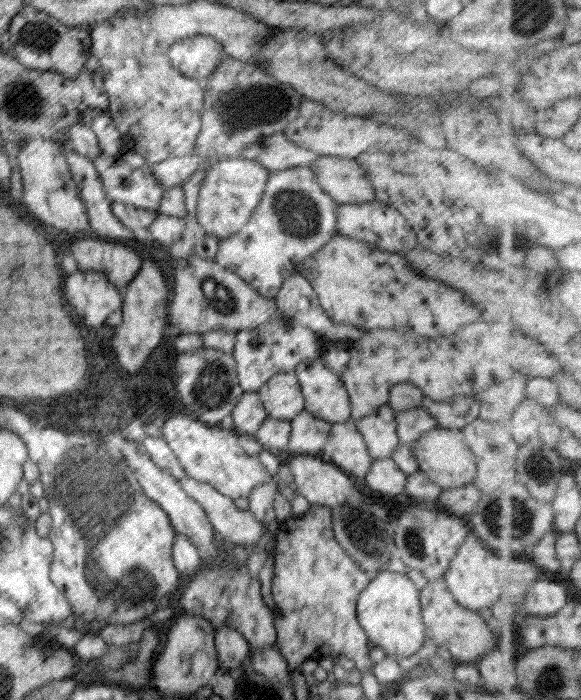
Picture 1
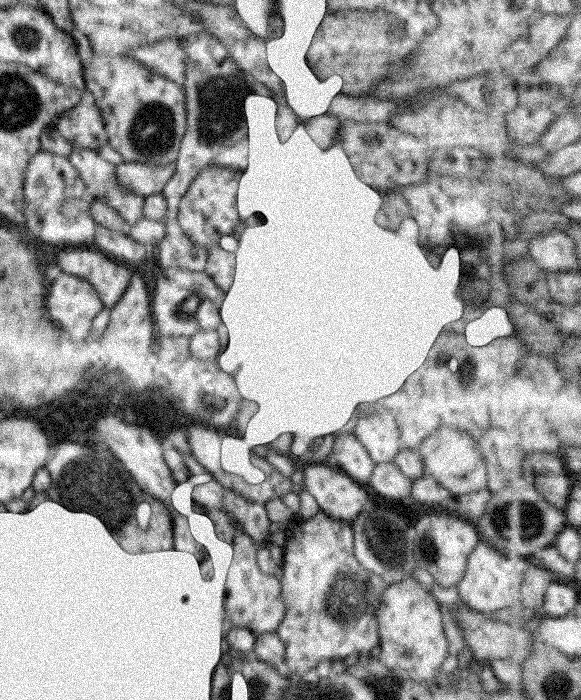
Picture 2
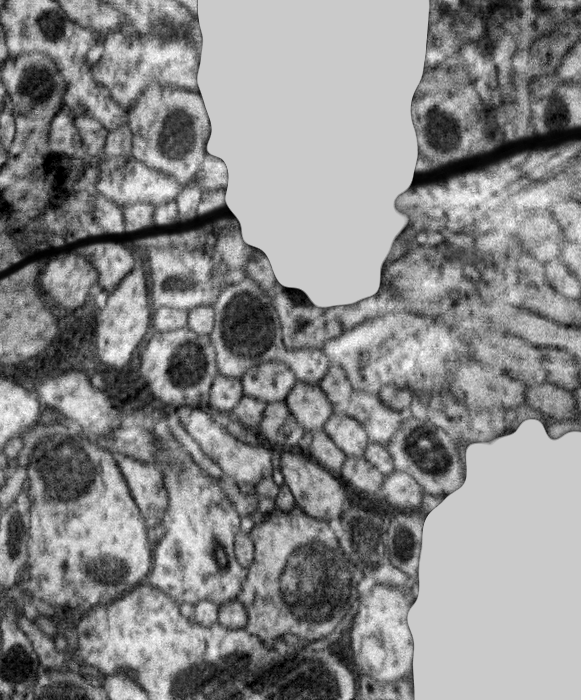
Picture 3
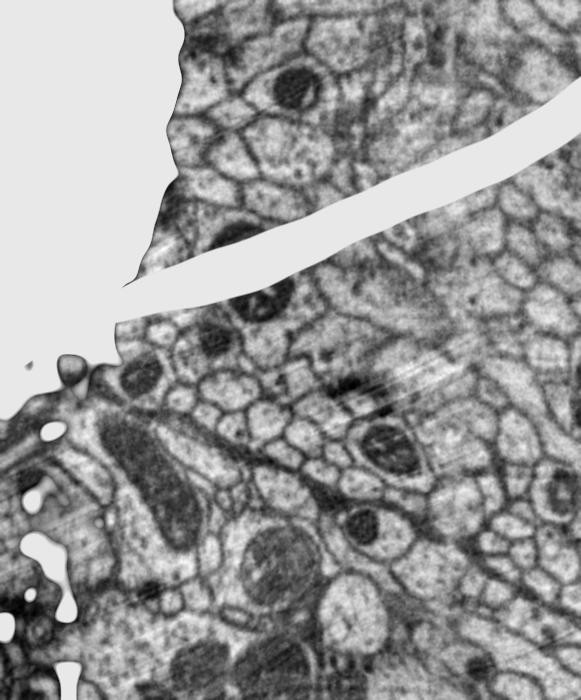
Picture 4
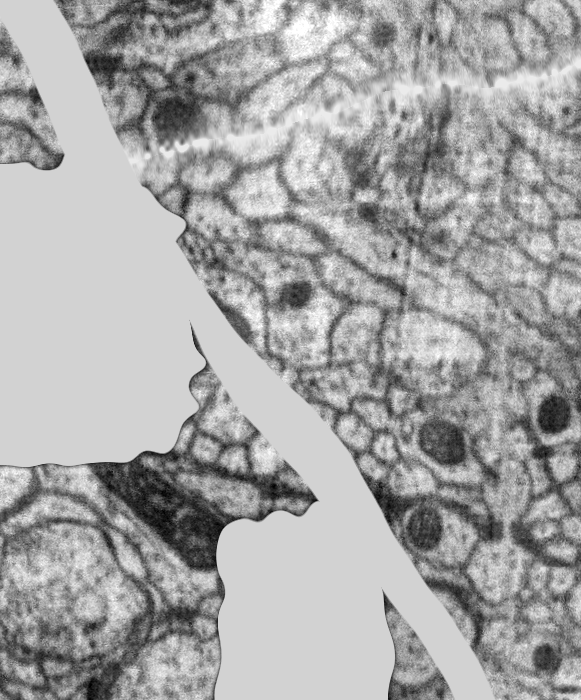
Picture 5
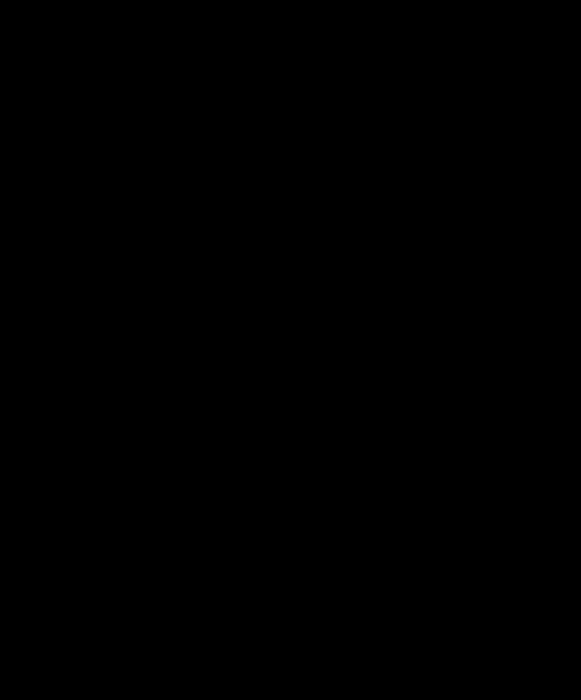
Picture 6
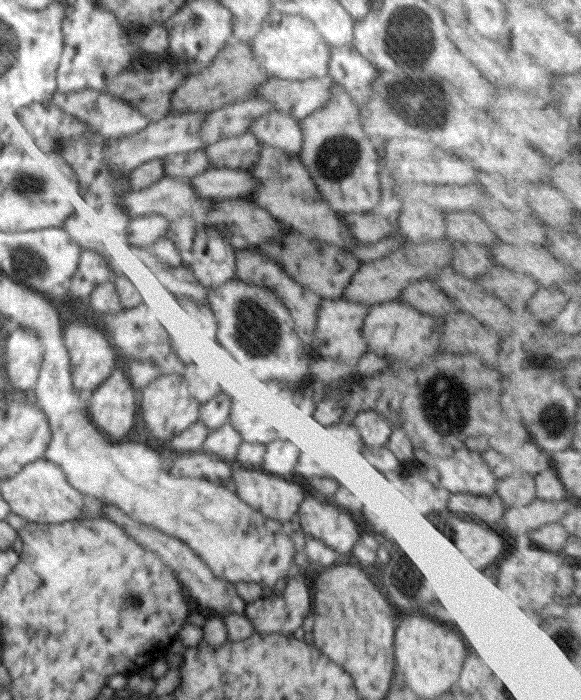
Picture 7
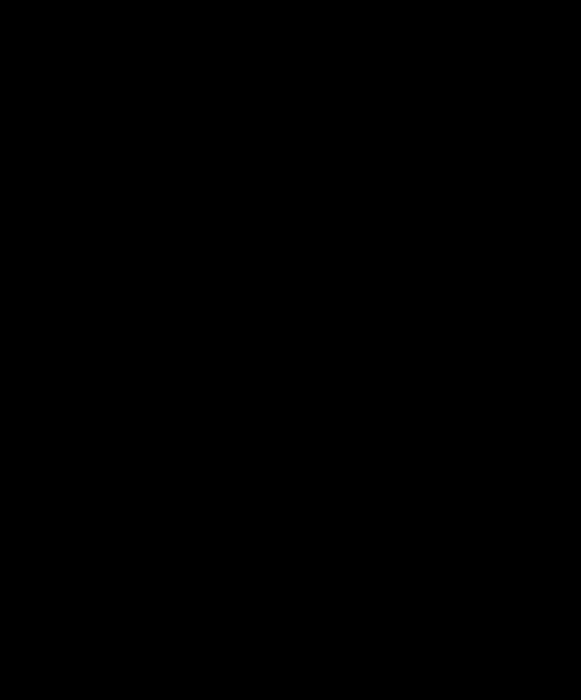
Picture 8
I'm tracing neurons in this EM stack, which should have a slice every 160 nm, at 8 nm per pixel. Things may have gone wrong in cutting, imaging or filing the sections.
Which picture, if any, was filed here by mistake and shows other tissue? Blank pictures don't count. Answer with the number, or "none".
none

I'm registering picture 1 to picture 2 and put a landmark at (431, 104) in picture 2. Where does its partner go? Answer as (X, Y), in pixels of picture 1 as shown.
(440, 105)

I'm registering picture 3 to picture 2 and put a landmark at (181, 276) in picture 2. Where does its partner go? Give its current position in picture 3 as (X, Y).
(185, 246)

